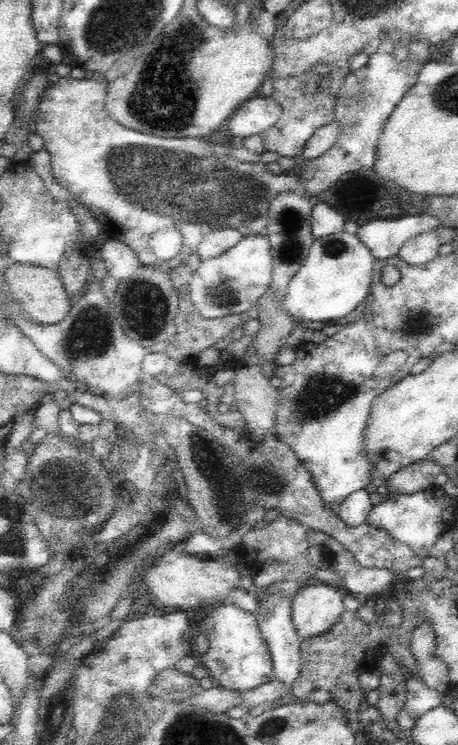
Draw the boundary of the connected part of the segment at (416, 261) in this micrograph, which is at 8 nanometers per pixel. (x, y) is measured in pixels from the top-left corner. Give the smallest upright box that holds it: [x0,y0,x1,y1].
[399,228,440,265]

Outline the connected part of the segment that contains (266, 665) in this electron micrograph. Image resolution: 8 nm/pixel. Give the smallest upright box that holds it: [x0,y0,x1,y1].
[197,601,275,693]

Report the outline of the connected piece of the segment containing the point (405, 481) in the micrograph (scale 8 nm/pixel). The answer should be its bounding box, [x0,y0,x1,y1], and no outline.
[386,457,442,495]

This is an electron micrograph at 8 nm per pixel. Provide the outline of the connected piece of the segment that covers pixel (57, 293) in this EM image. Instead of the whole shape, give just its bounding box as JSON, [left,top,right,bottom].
[4,263,72,325]

